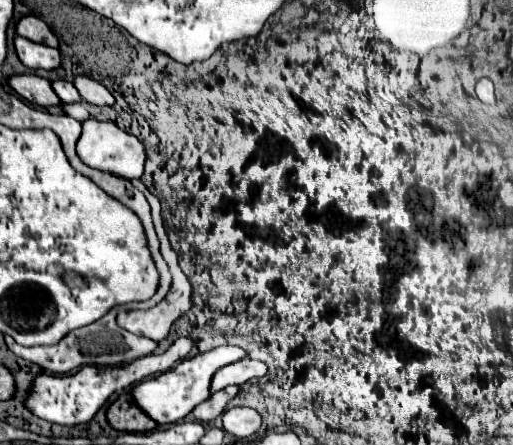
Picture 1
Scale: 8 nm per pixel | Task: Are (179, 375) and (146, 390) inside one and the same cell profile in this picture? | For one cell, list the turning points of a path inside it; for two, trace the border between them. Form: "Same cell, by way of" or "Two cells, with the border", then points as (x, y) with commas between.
Same cell, by way of (165, 390)

